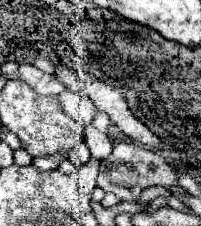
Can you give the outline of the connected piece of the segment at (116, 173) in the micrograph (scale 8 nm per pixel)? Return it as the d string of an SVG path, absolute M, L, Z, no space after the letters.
M119 143L115 145L113 153L101 161L101 173L97 177L97 185L105 193L115 193L117 199L121 201L137 201L147 185L163 185L163 187L173 185L173 165L167 163L157 153L143 149L141 145Z

